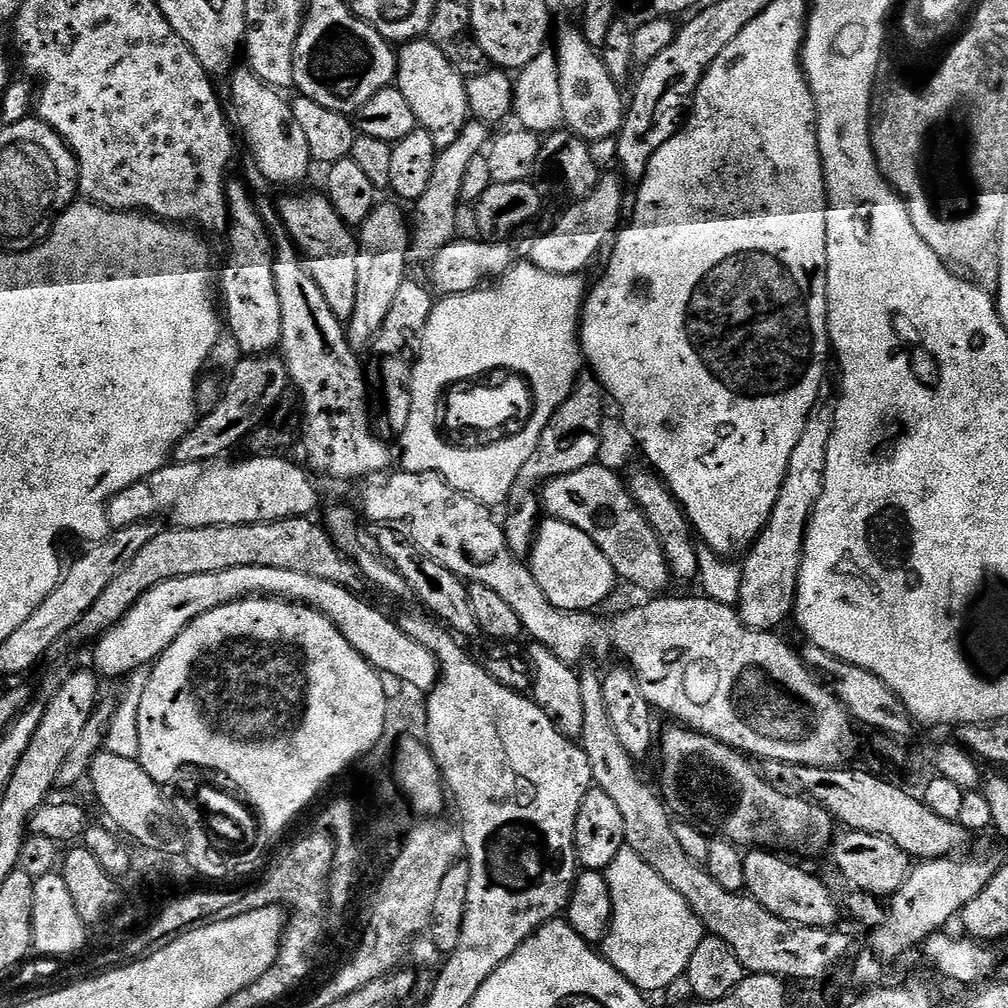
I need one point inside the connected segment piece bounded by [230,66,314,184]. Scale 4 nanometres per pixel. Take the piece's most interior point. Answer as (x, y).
(278, 146)

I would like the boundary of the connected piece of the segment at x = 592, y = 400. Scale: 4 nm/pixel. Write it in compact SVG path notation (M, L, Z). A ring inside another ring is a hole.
M581 379L568 400L556 408L556 413L538 438L534 454L530 454L530 458L522 466L506 501L508 517L503 517L502 520L506 542L515 556L524 558L531 553L532 544L536 540L536 529L542 523L540 491L544 485L554 478L597 463L600 455L600 431L606 419L600 396L602 397L602 389L599 380Z

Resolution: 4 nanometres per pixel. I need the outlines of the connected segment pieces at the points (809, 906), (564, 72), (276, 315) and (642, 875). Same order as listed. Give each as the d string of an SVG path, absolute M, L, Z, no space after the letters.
M752 850L744 857L746 866L746 882L744 887L747 895L755 898L770 914L774 914L783 920L789 920L802 926L814 926L815 928L832 928L835 920L842 916L842 908L836 905L836 900L832 897L832 892L816 876L811 876L808 872L803 872L800 868L795 868L788 860L783 860L783 855L772 850Z
M579 27L564 28L556 36L554 53L557 58L558 89L562 102L563 127L578 138L610 140L620 135L626 111L625 97L620 97L621 85L611 78L597 49L586 42Z
M240 180L227 181L224 197L228 200L228 257L224 260L224 273L218 276L218 292L222 297L222 312L226 317L226 332L241 348L244 356L266 356L280 348L282 338L282 302L278 302L278 286L274 282L274 248L268 245L268 236L260 225L260 216L252 205L252 196Z
M627 846L618 850L618 858L610 862L606 875L612 899L612 924L602 941L602 955L641 992L663 993L675 979L687 973L690 958L706 934L704 923L694 914L686 898L682 898L674 886L666 886L666 882L662 882L662 878L658 878L658 874L650 870L650 866L646 866L646 862L642 862L642 858L638 858L638 854L634 854L634 850Z

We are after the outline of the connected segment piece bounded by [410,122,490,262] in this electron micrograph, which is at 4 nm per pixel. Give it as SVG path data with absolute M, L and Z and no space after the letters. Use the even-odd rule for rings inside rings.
M469 122L450 146L439 149L434 162L434 174L430 174L430 183L426 186L426 194L422 194L422 198L414 202L416 217L411 217L410 220L410 256L413 261L431 261L444 246L457 239L456 223L460 220L460 212L456 207L461 207L462 204L462 177L473 158L485 151L490 140L488 132L489 125Z

